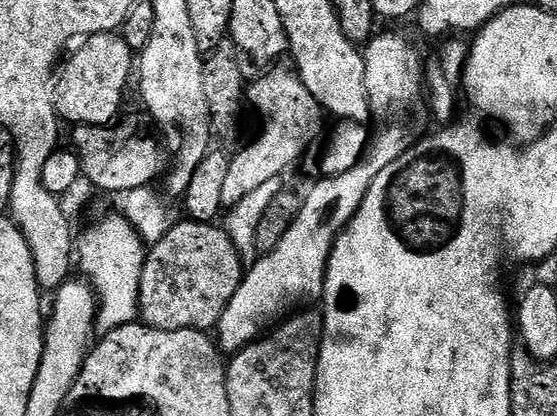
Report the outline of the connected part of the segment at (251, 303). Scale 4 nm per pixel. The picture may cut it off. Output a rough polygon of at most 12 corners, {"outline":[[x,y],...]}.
{"outline":[[401,34],[363,50],[377,135],[304,195],[215,327],[239,351],[322,301],[329,257],[375,176],[411,145],[421,54]]}

